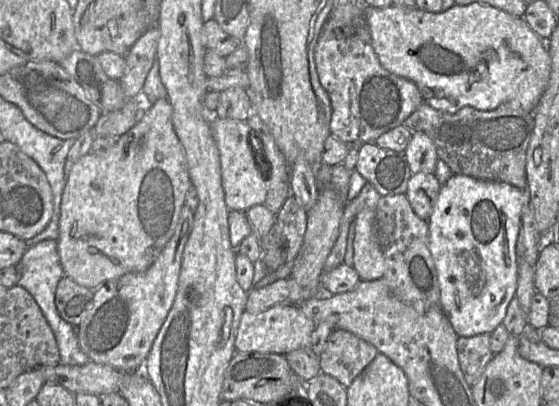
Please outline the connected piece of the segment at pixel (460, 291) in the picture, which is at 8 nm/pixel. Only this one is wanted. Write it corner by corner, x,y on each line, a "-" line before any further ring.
453,174
441,185
427,220
428,248
434,260
440,288
439,306
458,337
491,334
502,324
509,303
515,296
518,279
516,243
522,209
528,203
528,192
505,182
487,182

